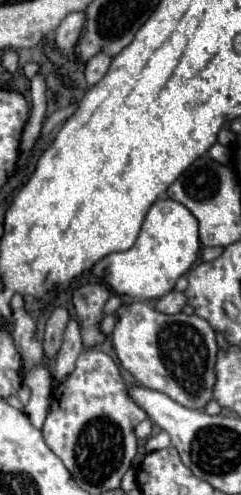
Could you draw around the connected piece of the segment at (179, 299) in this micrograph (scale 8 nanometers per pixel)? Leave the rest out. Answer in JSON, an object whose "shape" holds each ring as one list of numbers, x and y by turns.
{"shape":[[169,292,169,294,165,294,163,298,159,298,159,302,157,302,157,306,155,306,155,310,157,312,161,312,161,314,179,314,181,312,181,308,187,304,187,298,185,298,185,294,183,292]]}

